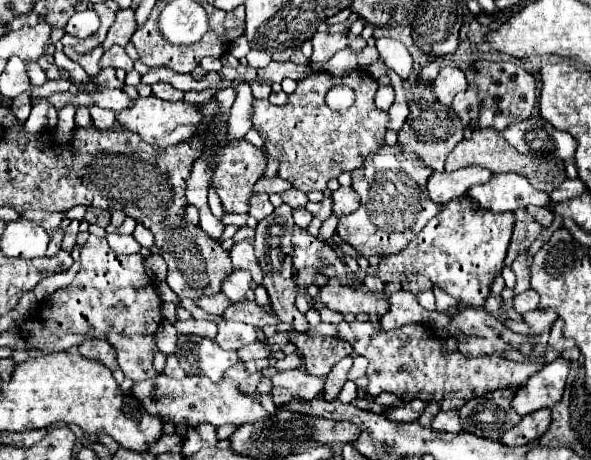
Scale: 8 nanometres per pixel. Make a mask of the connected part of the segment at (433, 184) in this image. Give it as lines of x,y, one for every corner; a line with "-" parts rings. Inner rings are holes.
480,165
456,169
452,173
446,171
434,171
428,179
428,195
432,201
446,205
448,201
466,195
466,191
472,185
480,185
492,177
490,169
484,169

